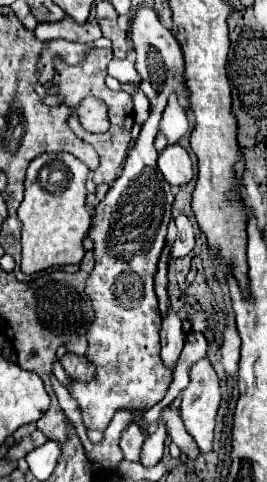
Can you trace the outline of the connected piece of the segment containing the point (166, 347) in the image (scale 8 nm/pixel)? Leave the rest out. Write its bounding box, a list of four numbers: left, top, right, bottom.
[159,303,185,367]

